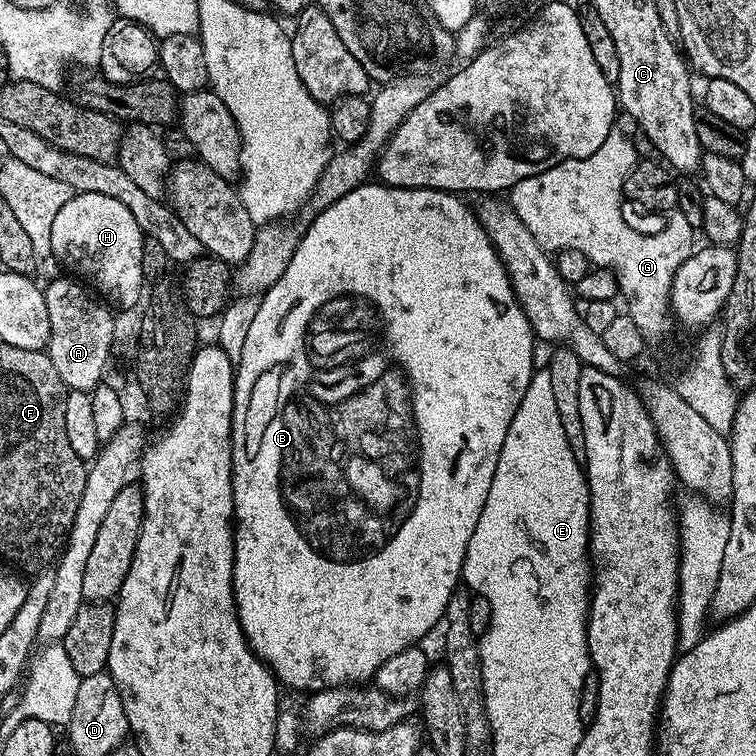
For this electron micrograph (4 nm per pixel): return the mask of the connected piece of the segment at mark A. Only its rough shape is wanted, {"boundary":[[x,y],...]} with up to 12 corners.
{"boundary":[[79,279],[43,285],[46,351],[91,393],[112,356],[113,309]]}

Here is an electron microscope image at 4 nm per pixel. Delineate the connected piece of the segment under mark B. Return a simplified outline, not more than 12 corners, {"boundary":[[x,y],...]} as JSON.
{"boundary":[[473,205],[319,209],[235,365],[285,689],[439,625],[534,333]]}

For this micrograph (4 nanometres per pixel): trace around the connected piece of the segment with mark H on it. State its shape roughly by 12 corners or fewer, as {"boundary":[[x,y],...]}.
{"boundary":[[72,195],[54,260],[105,301],[138,303],[144,231],[122,202]]}

